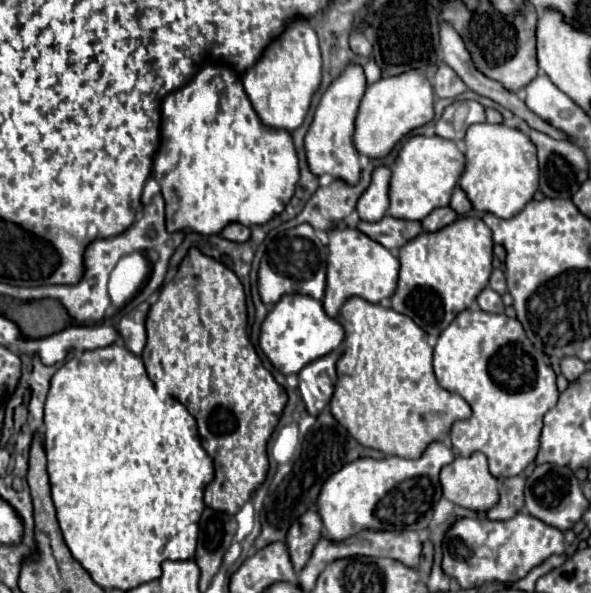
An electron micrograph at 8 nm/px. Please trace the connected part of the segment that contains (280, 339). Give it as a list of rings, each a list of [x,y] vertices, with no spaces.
[[[285,295],[281,301],[269,311],[261,325],[259,335],[259,347],[267,355],[267,359],[273,363],[275,369],[279,369],[283,375],[299,373],[307,363],[335,351],[341,347],[345,337],[343,327],[337,319],[331,319],[323,305],[307,295]]]

